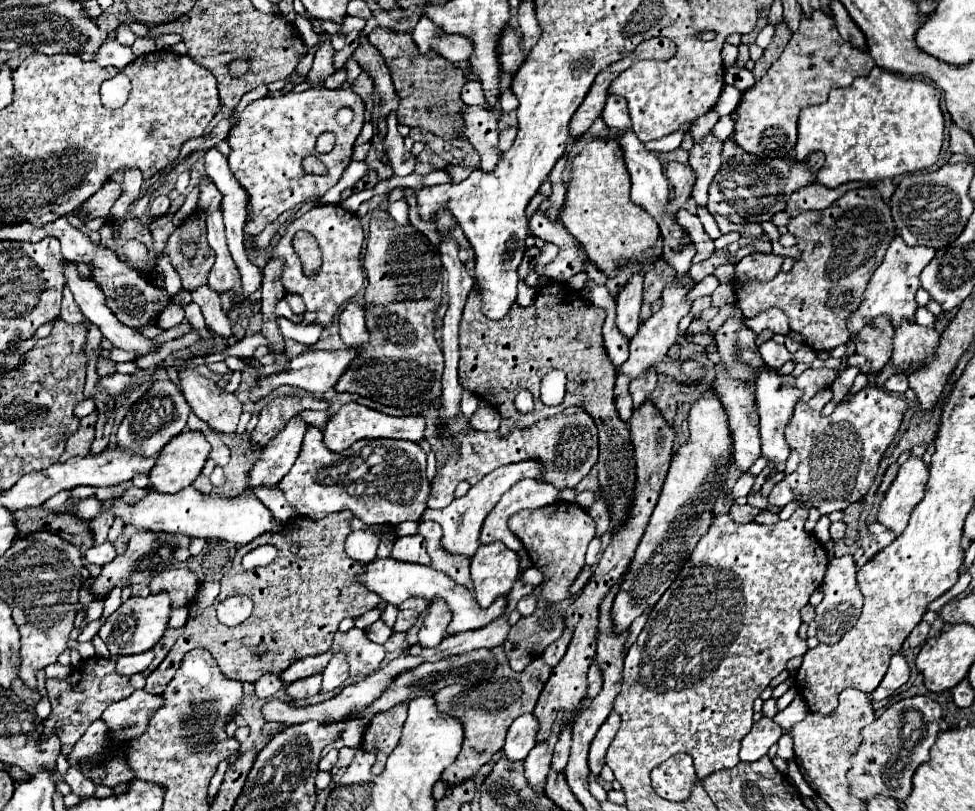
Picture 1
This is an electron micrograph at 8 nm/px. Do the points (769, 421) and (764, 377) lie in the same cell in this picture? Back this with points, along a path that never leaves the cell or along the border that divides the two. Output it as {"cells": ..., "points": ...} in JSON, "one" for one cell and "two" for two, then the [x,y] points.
{"cells":"one","points":[[769,399]]}

